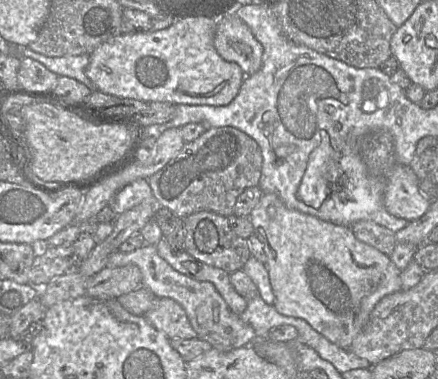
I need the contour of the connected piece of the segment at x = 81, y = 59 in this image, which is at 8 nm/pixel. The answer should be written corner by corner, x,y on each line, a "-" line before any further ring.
26,47
21,53
21,59
24,57
31,58
41,63
48,70
56,73
57,75
76,79
94,91
96,88
85,73
89,64
89,55
90,54
48,57
29,49
29,47

